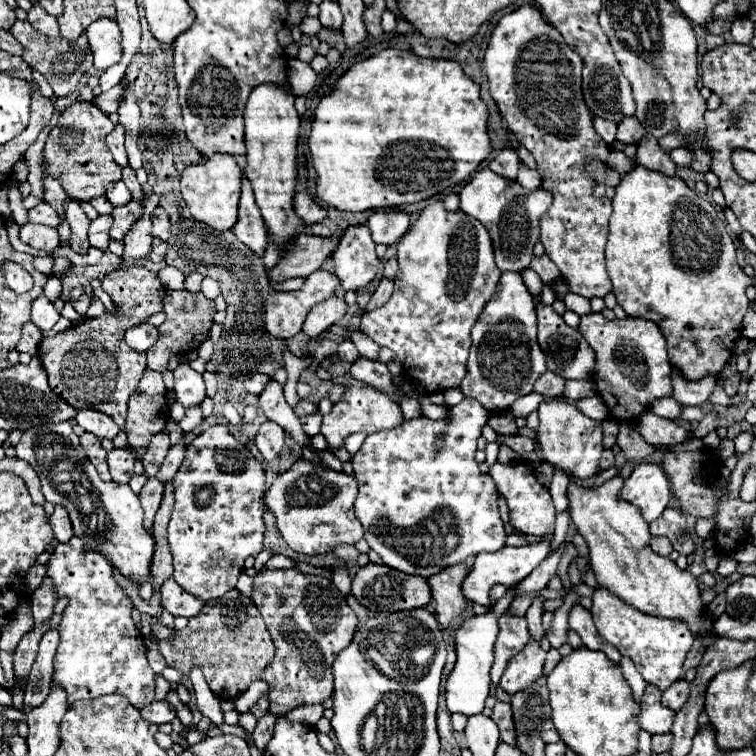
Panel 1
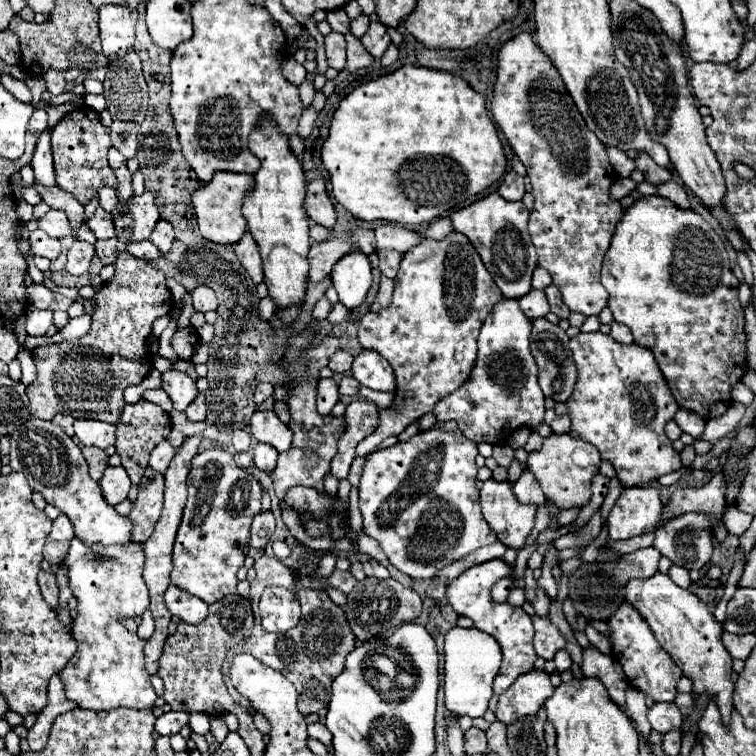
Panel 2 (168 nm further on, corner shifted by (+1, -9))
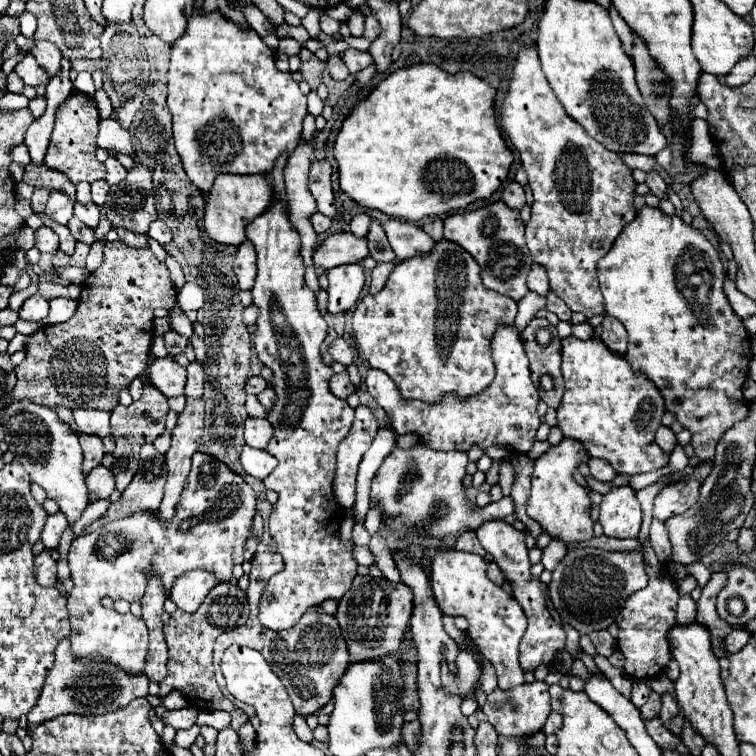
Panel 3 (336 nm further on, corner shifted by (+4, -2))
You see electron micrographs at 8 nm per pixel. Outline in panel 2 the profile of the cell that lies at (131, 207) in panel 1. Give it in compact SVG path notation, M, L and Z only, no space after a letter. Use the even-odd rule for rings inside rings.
M98 207L95 215L91 219L87 219L89 229L93 231L93 235L97 239L109 239L115 237L115 227L113 227L113 217L106 212L102 207Z

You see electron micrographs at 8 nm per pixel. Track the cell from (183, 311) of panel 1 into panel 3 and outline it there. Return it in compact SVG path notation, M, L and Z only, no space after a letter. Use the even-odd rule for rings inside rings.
M166 332L164 334L164 342L166 342L166 348L168 348L168 354L170 356L182 354L184 348L188 346L188 340L184 336L180 336L178 332Z

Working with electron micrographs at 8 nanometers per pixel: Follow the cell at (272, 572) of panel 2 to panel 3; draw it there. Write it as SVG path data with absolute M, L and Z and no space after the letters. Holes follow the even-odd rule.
M264 552L264 554L254 554L252 562L252 570L250 570L250 586L246 590L248 596L248 604L250 604L250 616L248 622L240 628L234 628L230 632L224 632L222 636L216 638L213 654L213 664L215 670L215 678L219 687L227 698L230 698L236 707L245 712L249 718L255 715L252 706L239 702L232 698L228 693L225 680L220 667L220 660L226 650L227 644L244 644L248 648L258 650L268 664L274 668L274 672L278 672L278 676L282 676L282 682L296 706L296 712L300 716L308 716L318 712L330 698L332 698L332 688L338 682L338 678L342 676L342 672L346 670L346 666L350 664L350 654L346 648L346 642L340 634L340 626L338 620L332 614L324 614L322 606L312 606L308 608L308 612L300 618L300 622L290 628L290 630L270 630L262 624L258 624L258 598L260 598L260 586L276 572L280 572L284 568L284 560L278 552Z

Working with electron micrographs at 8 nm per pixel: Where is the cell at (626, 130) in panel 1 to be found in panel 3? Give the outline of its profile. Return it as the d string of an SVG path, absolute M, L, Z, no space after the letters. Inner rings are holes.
M656 170L646 172L646 184L648 184L652 194L656 194L658 198L666 198L666 182L658 176Z

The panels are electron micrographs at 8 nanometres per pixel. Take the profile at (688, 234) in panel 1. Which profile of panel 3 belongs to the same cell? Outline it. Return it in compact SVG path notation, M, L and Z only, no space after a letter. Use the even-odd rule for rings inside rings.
M644 206L636 218L632 220L632 224L626 224L624 232L616 238L616 242L612 244L610 252L598 262L598 280L600 280L600 288L602 288L602 294L604 294L604 300L606 300L606 314L618 318L624 328L628 330L628 352L626 352L626 358L628 362L634 366L636 372L644 372L656 386L658 390L662 390L660 394L664 396L664 402L666 402L666 408L678 418L678 422L692 432L692 446L694 446L694 452L696 456L706 462L706 460L712 460L714 458L714 448L718 444L718 440L722 438L722 434L738 420L742 420L742 416L748 414L748 404L742 396L742 382L746 380L746 368L748 368L748 358L752 358L752 352L750 352L750 336L742 324L742 320L738 320L738 316L734 314L726 294L724 294L724 282L726 282L726 272L724 272L724 266L720 262L720 254L718 250L708 242L708 238L698 230L694 228L692 224L686 224L680 216L668 216L664 214L660 208L652 208L652 206Z

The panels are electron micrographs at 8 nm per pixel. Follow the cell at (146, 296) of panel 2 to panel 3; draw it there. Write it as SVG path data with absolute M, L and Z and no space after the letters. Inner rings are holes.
M106 242L104 246L104 262L98 270L94 270L84 282L78 300L76 314L62 324L46 326L34 332L26 344L26 358L20 366L16 366L18 382L12 390L14 400L30 400L34 404L56 408L98 408L112 410L118 404L118 394L122 388L130 386L130 382L140 376L148 366L148 354L152 344L152 324L154 310L166 308L170 310L176 302L176 288L170 282L168 268L160 262L150 248L138 250L116 242Z

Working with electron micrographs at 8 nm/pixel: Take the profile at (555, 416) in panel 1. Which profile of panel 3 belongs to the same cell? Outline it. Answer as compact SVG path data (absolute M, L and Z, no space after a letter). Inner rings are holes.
M564 438L560 444L550 446L544 454L534 460L532 472L532 492L526 504L528 516L534 518L544 532L552 534L552 538L560 538L562 542L584 542L594 538L594 522L590 518L590 496L588 492L574 480L574 472L580 464L586 464L590 454L582 446L582 442Z

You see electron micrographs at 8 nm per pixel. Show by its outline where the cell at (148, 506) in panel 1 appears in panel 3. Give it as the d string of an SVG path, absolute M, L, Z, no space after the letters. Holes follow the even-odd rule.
M144 444L142 450L140 450L140 466L138 466L136 476L132 478L130 486L122 492L120 500L114 502L114 504L108 508L108 512L94 522L94 530L100 529L112 521L128 518L128 516L132 516L132 514L136 514L136 512L154 512L154 510L158 510L158 506L160 506L160 502L162 502L164 482L166 482L164 456L158 454L152 444Z

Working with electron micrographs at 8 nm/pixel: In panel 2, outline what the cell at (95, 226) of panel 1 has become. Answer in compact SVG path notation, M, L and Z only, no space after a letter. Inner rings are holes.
M75 241L67 251L67 271L71 275L85 275L91 259L95 257L95 247L85 241Z

